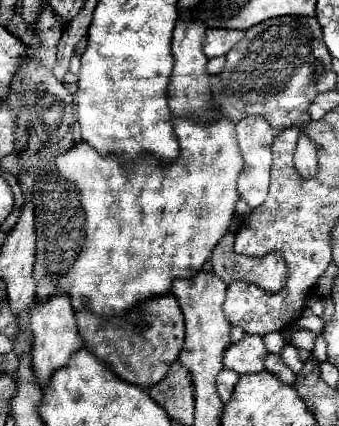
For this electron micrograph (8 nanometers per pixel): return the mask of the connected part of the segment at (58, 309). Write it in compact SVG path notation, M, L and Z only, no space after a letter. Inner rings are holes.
M54 295L44 301L36 301L32 313L30 313L30 331L32 331L32 367L36 381L44 387L52 373L58 367L64 367L70 359L70 355L84 347L82 337L78 335L74 309L70 305L68 295Z

